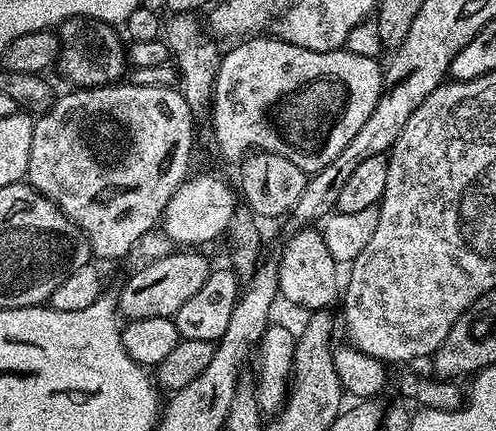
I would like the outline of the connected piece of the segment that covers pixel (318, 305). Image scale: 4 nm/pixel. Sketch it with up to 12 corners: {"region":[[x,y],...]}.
{"region":[[306,227],[278,263],[281,300],[305,311],[340,297],[339,262]]}

